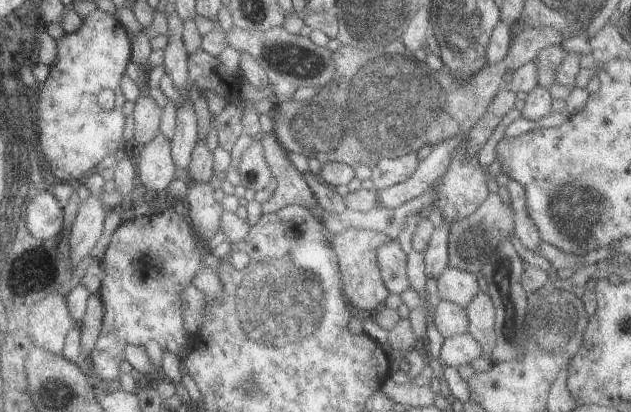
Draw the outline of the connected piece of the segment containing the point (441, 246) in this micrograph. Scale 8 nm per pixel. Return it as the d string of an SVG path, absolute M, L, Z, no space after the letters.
M444 220L434 227L423 254L424 275L436 278L448 265L448 229Z

